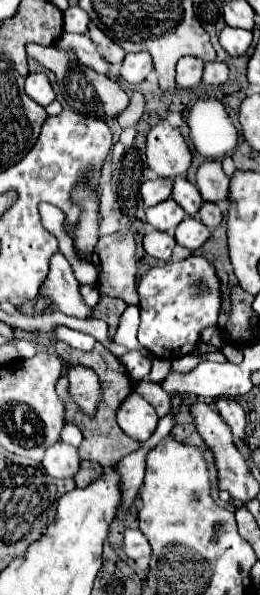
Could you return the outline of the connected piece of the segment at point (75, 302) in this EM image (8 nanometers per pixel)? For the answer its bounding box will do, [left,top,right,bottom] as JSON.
[40,252,92,318]

